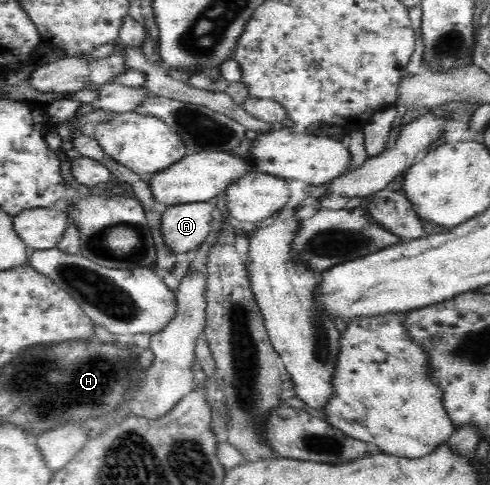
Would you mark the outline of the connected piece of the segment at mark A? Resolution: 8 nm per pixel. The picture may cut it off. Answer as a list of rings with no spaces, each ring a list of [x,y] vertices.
[[[212,201],[163,208],[161,231],[173,254],[182,258],[205,241],[212,230],[213,211],[215,211],[215,205]]]

